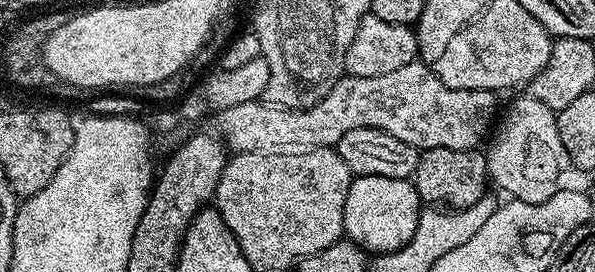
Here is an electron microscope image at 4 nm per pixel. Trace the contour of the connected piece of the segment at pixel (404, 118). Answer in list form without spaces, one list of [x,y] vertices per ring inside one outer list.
[[[421,60],[404,64],[404,68],[396,68],[396,72],[384,72],[384,76],[342,76],[329,89],[319,97],[315,106],[309,106],[307,110],[288,110],[265,100],[236,104],[236,108],[228,108],[217,115],[218,126],[222,129],[220,137],[234,154],[301,152],[337,147],[338,141],[347,132],[352,132],[352,128],[376,128],[388,132],[388,136],[396,136],[396,140],[412,144],[419,152],[432,148],[472,150],[483,145],[496,122],[495,91],[448,88],[448,84],[437,78]]]

